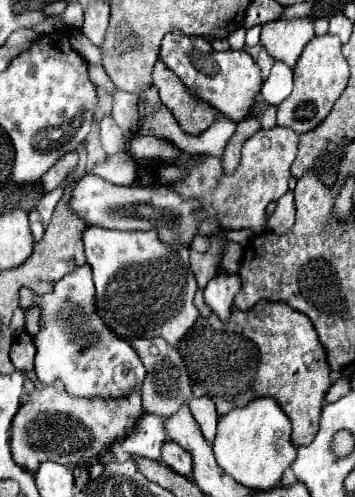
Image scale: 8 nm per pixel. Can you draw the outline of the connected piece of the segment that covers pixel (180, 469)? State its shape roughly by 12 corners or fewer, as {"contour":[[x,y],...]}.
{"contour":[[176,442],[162,448],[162,458],[176,474],[190,478],[192,456]]}

